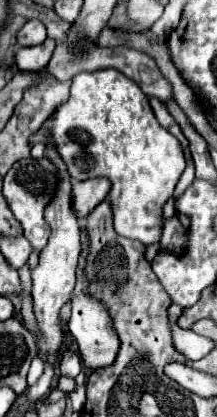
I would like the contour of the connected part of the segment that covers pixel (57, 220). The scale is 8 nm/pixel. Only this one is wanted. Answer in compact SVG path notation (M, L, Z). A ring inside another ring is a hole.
M47 147L47 155L55 163L55 167L59 169L61 181L59 181L59 189L57 189L55 199L45 209L45 219L51 227L51 237L49 237L49 243L39 253L39 265L31 271L31 277L33 277L33 313L37 319L37 331L33 335L37 339L37 351L39 351L39 357L43 359L43 363L49 363L51 367L55 367L59 351L65 343L61 307L65 303L69 303L71 293L75 289L75 269L77 269L77 259L81 253L81 243L79 243L81 225L79 225L79 219L75 217L75 213L71 209L71 185L69 185L69 175L67 175L65 163L59 159L59 155L55 153L53 147Z

